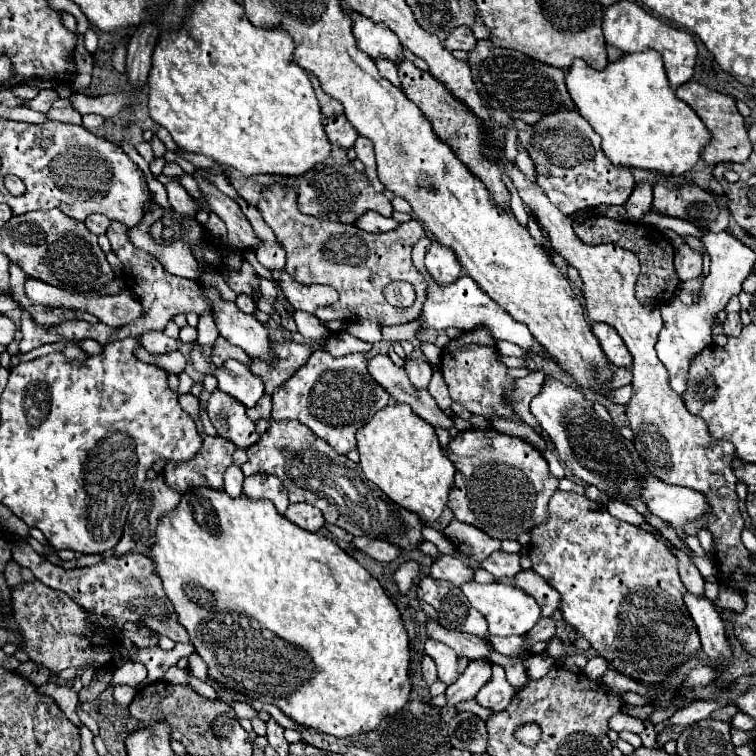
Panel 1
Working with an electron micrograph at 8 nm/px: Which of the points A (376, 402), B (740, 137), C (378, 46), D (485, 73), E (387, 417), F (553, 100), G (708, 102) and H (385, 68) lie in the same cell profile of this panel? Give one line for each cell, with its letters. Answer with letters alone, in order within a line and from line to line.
A
B G
C
D F
E
H

